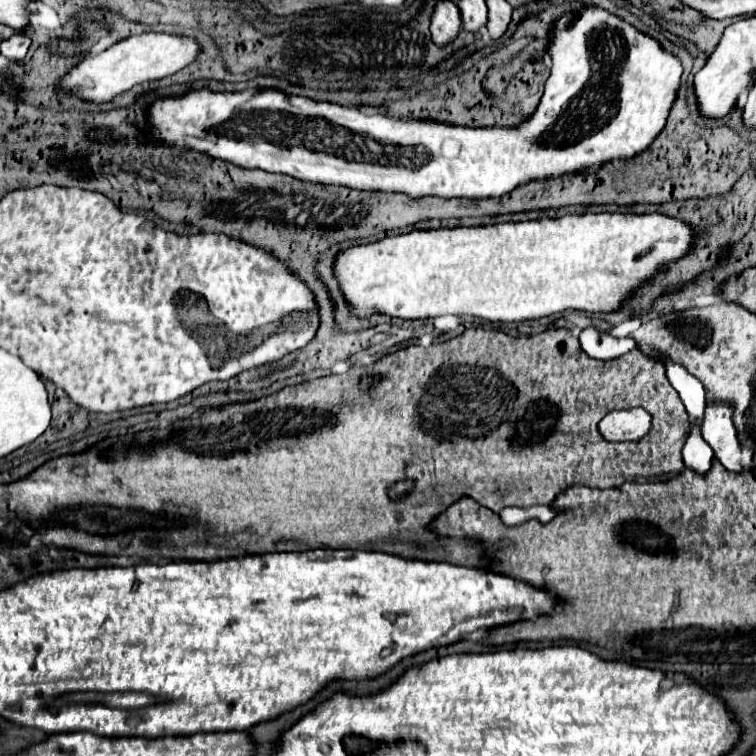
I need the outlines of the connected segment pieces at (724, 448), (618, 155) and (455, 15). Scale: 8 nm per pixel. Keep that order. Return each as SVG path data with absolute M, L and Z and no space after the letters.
M709 403L707 409L705 409L705 419L703 419L703 439L711 445L715 457L719 459L719 463L725 469L729 469L729 471L747 471L747 469L753 467L751 457L753 457L755 449L741 449L739 447L731 415L733 415L733 407L729 403L725 403L725 405L711 405Z
M583 9L579 17L565 15L557 21L549 57L553 59L551 75L545 83L545 93L535 109L535 115L527 117L519 125L513 125L511 129L497 125L491 129L475 129L441 125L435 121L403 121L375 107L343 107L333 103L319 103L307 97L285 95L271 89L247 89L241 93L213 93L209 89L197 89L183 97L157 99L147 111L147 137L151 141L173 147L189 147L245 169L283 173L299 181L321 185L341 185L367 191L397 191L407 193L413 199L425 195L445 199L503 197L511 193L511 189L531 181L587 171L613 159L631 159L643 153L655 141L665 125L683 73L679 59L661 49L655 39L639 33L635 27L603 9Z
M439 1L431 17L431 35L433 43L445 47L457 39L461 31L461 13L459 7L451 1Z

